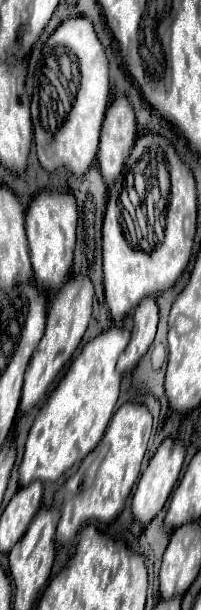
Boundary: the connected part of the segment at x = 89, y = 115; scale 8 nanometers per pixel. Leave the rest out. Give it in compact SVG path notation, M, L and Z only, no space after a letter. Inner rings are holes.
M74 17L64 21L48 39L50 47L66 47L70 53L78 57L80 65L80 85L76 93L76 101L66 115L62 127L54 133L48 135L46 139L38 137L36 141L36 151L40 165L46 171L54 171L56 167L66 167L72 175L80 177L84 171L90 167L90 163L96 157L98 151L98 137L100 137L100 125L104 119L104 111L108 109L110 103L110 81L108 81L108 59L104 55L104 47L92 27L92 21L86 17Z

